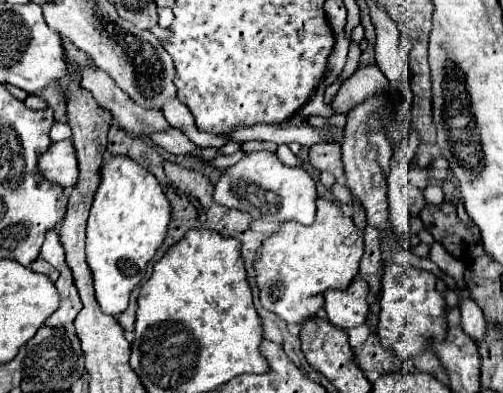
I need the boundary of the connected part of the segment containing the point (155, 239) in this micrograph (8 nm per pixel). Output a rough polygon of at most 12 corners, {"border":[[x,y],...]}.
{"border":[[131,158],[103,164],[87,262],[105,314],[163,244],[171,204]]}

